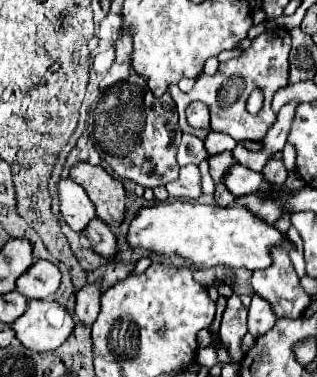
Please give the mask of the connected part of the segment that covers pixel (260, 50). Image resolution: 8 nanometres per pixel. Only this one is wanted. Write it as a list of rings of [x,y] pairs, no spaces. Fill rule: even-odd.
[[[275,29],[275,31],[265,31],[259,37],[253,39],[251,49],[247,49],[241,57],[229,59],[225,63],[219,63],[219,69],[215,75],[205,75],[201,73],[191,89],[191,93],[181,93],[177,85],[169,87],[169,93],[173,97],[173,101],[177,103],[177,111],[179,111],[179,125],[183,133],[191,133],[199,139],[205,141],[209,131],[219,131],[219,133],[227,133],[231,135],[237,143],[241,141],[261,141],[261,137],[265,137],[269,125],[273,125],[275,121],[275,113],[271,109],[271,99],[275,95],[277,89],[287,87],[289,85],[289,51],[291,51],[291,35],[287,29]],[[259,87],[263,91],[263,107],[257,115],[249,113],[245,109],[245,101],[251,95],[251,91]],[[193,101],[203,101],[209,107],[211,113],[211,123],[209,129],[193,129],[187,119],[185,119],[185,109],[189,107],[189,103]]]

